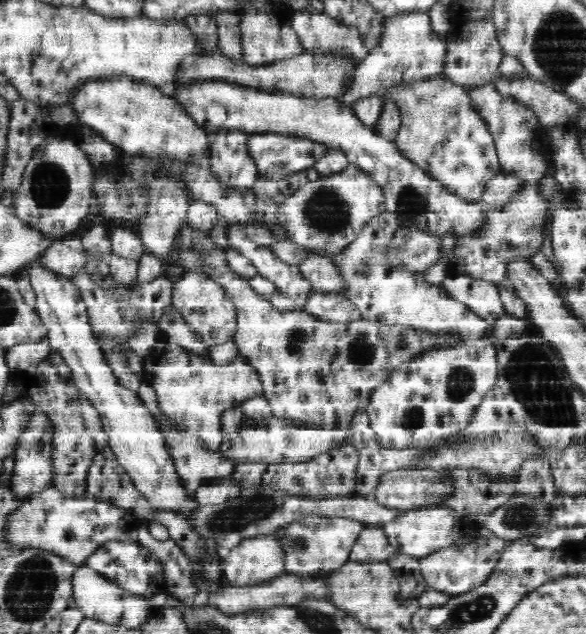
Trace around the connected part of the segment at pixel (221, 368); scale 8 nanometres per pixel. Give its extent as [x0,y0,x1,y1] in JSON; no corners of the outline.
[142,341,262,452]

